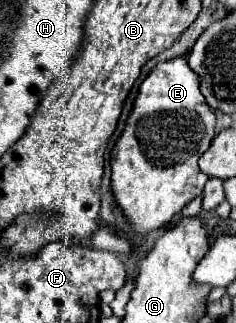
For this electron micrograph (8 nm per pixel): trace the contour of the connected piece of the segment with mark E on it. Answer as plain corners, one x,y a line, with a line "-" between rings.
178,55
170,61
158,63
150,75
142,81
138,97
134,99
134,109
126,121
124,133
116,141
110,167
112,167
112,191
116,203
130,219
134,233
148,233
172,221
192,199
202,195
202,189
208,181
198,167
198,159
210,147
216,131
216,115
214,109
208,107
202,91
200,91
200,75
188,67
186,55

